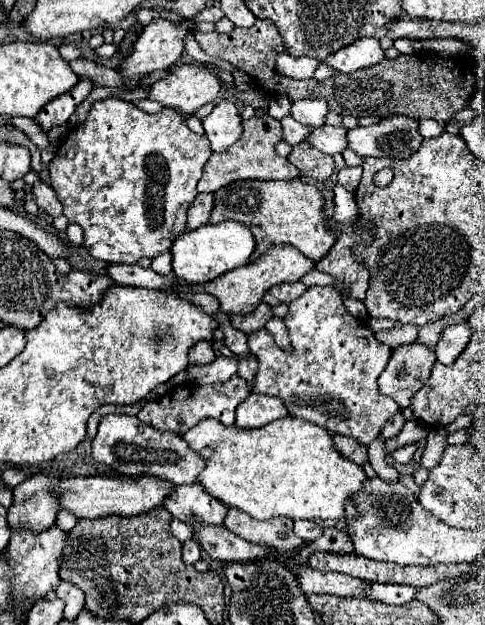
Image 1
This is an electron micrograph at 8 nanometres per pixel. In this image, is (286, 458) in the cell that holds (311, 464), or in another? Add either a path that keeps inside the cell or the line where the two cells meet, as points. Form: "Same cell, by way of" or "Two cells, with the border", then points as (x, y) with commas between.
Same cell, by way of (298, 454)

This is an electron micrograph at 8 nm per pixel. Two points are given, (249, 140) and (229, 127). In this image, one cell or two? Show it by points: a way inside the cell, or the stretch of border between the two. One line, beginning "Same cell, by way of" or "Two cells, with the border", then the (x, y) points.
Two cells, with the border (213, 152), (223, 153), (224, 151), (227, 151), (234, 143), (236, 143), (236, 141), (240, 138), (241, 135), (241, 124), (243, 123), (243, 120)

